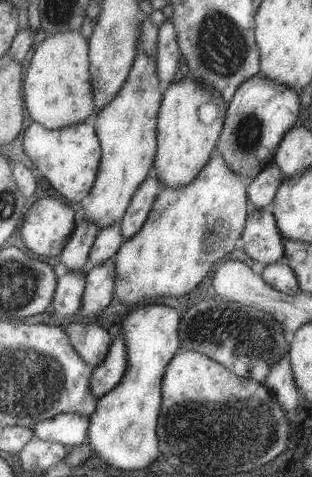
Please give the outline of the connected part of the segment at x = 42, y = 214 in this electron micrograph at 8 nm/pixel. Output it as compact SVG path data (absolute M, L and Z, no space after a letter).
M54 197L37 199L25 213L19 229L27 249L39 257L59 255L67 243L77 216L69 205Z

